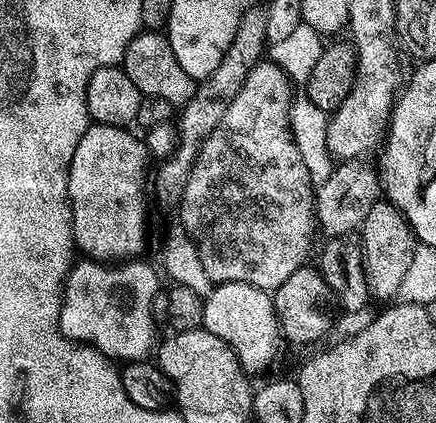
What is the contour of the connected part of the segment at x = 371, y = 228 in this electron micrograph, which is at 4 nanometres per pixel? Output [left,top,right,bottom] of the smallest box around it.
[361,197,417,299]

